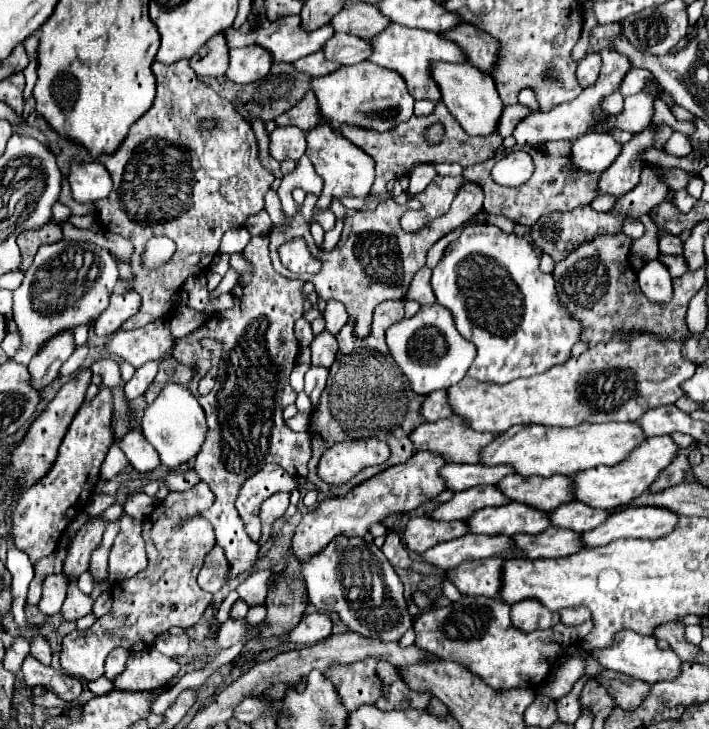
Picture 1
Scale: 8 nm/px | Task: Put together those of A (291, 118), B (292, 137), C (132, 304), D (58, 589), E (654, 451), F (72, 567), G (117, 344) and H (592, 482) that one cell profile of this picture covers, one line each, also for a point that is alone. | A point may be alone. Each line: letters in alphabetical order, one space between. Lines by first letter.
A
B
C
D
E H
F
G

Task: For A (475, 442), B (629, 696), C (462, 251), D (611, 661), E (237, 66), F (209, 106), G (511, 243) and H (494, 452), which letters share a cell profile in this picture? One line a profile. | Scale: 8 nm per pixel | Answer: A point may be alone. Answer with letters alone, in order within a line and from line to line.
A
B
C G
D
E
F
H

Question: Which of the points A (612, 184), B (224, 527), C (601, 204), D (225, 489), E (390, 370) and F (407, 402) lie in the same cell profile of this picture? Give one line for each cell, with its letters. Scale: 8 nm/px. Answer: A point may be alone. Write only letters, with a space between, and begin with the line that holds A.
A
B D
C
E F

